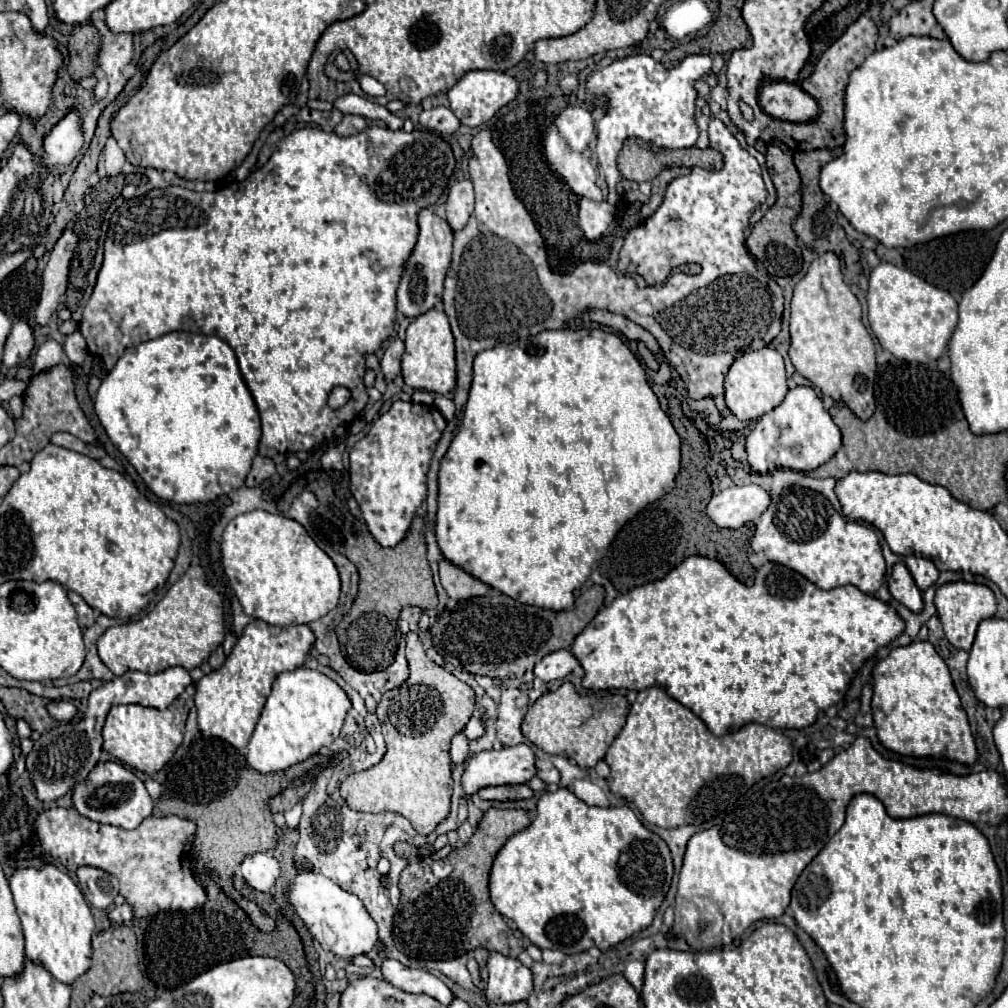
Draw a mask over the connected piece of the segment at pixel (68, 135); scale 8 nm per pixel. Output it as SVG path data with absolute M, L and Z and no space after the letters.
M69 112L53 130L45 136L45 164L57 166L57 172L65 172L79 148L83 146L83 134L79 130L77 112Z

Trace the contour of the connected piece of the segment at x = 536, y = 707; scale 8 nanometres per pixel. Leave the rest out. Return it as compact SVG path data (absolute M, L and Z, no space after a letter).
M565 682L559 690L543 694L523 718L523 736L539 746L547 754L565 754L579 768L593 768L605 758L611 742L625 726L629 714L629 704L625 696L579 696L571 682Z

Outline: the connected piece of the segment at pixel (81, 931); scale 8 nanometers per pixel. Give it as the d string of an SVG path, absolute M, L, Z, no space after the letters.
M53 864L43 868L17 868L9 878L17 914L25 936L25 954L43 962L53 978L73 984L91 966L91 934L95 930L93 914L67 872Z

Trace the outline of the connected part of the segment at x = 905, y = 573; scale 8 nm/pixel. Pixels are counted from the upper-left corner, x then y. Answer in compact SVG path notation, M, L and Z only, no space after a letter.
M897 562L893 566L893 574L889 578L889 592L897 602L901 602L913 614L923 612L921 590L915 586L915 580L911 578L911 574L909 574L909 570L907 570L907 566L903 562Z

